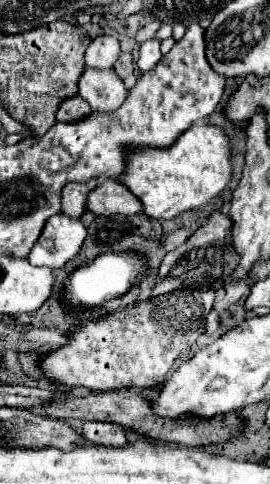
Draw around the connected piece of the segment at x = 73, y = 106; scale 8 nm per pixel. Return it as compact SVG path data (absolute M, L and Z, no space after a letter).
M73 96L73 98L61 102L61 106L57 110L57 120L59 122L73 122L73 120L81 120L89 114L91 114L89 104L85 104L85 100L81 96Z

